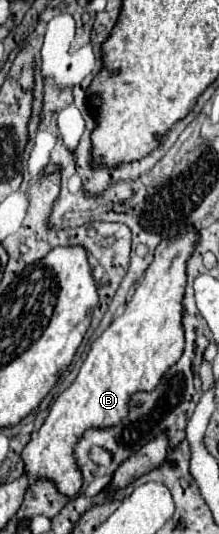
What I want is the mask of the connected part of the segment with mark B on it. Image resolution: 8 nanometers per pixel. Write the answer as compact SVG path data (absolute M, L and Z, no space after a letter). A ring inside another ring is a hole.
M183 228L175 240L163 240L155 250L155 260L147 268L143 282L135 288L123 314L93 342L75 382L59 394L53 402L43 426L31 434L29 444L21 452L27 478L47 478L57 490L75 498L81 490L83 478L75 462L75 444L89 428L117 426L129 414L129 400L135 392L151 392L163 374L183 354L183 294L185 294L185 266L197 242L197 230Z

